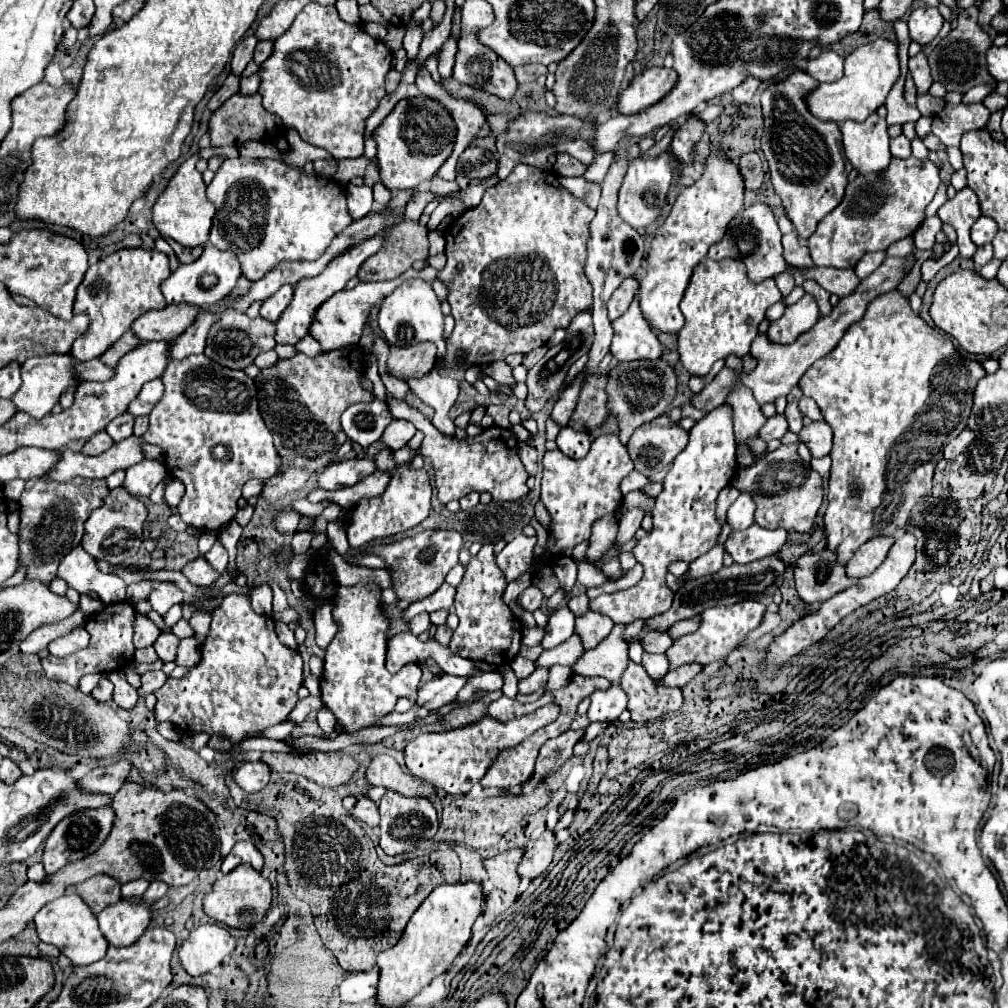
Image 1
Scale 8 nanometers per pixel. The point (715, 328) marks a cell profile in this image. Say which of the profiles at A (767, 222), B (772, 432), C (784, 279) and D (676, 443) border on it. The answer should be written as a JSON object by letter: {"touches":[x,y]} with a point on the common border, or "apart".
{"A":{"touches":[742,264]},"B":"apart","C":{"touches":[777,287]},"D":"apart"}

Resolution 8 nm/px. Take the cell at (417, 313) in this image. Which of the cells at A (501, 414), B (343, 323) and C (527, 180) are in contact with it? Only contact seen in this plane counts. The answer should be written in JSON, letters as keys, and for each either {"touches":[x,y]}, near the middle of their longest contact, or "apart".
{"A":"apart","B":{"touches":[406,281]},"C":{"touches":[445,349]}}

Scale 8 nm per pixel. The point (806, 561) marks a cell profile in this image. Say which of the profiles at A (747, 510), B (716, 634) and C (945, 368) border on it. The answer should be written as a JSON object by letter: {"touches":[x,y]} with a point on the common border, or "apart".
{"A":"apart","B":"apart","C":{"touches":[835,555]}}

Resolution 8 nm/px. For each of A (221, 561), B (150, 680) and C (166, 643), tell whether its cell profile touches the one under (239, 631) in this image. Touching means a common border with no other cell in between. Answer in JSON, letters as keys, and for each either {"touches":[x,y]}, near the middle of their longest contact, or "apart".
{"A":"apart","B":{"touches":[162,685]},"C":"apart"}

